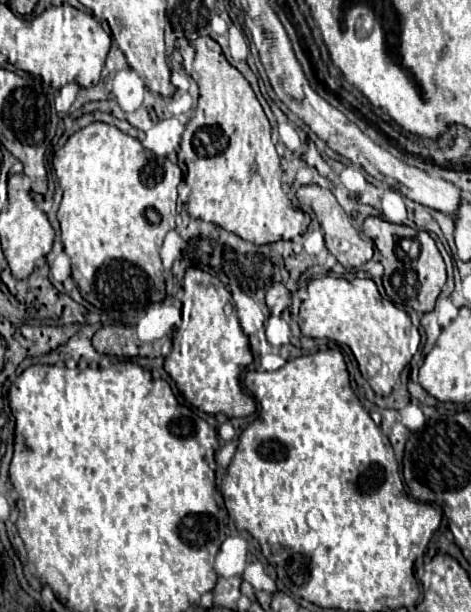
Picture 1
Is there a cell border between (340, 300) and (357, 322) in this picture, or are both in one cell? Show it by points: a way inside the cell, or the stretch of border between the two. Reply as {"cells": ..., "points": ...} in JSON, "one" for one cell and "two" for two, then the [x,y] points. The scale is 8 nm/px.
{"cells":"one","points":[[351,311]]}

